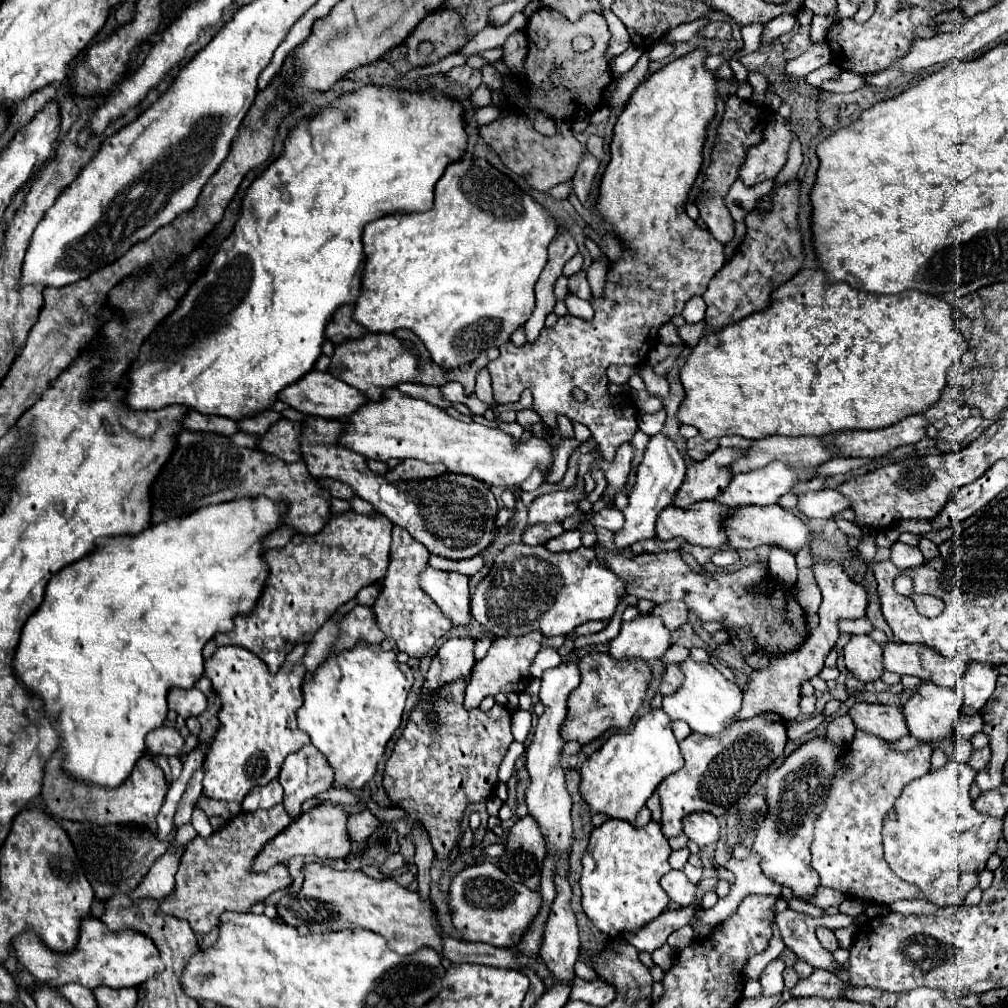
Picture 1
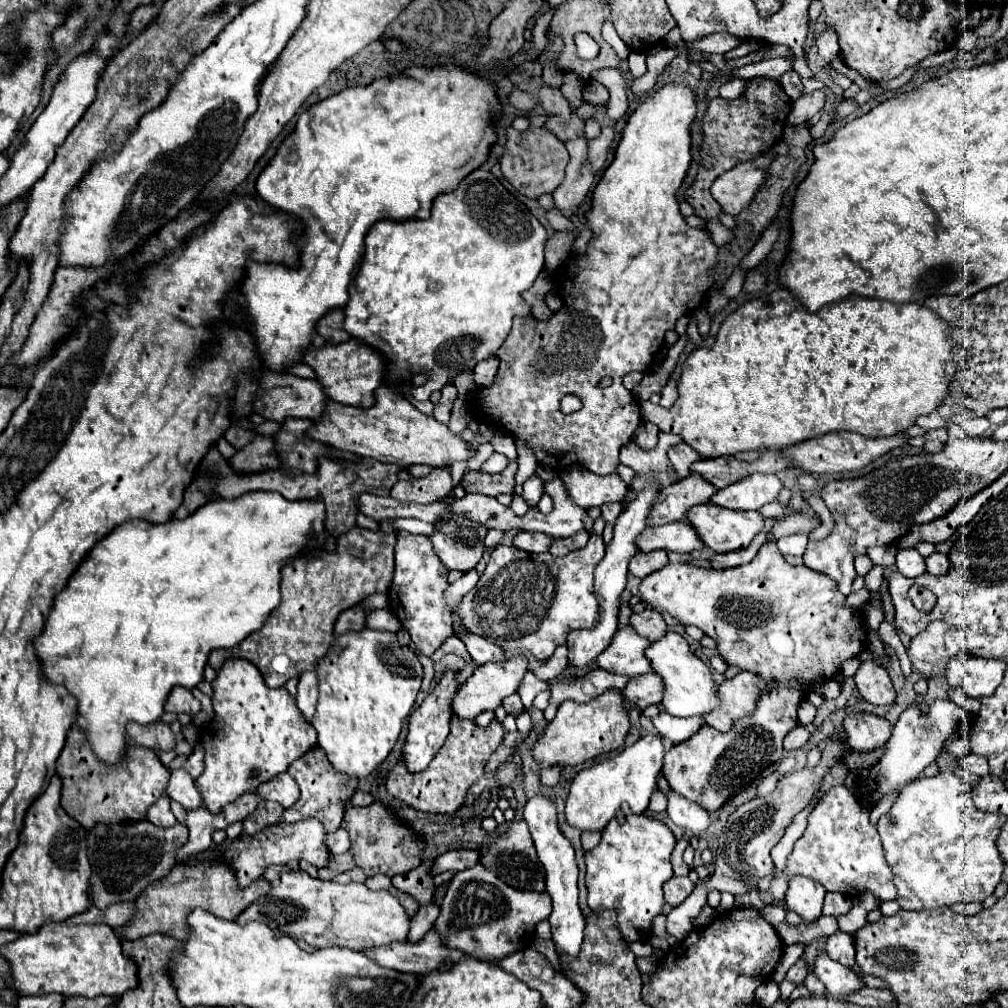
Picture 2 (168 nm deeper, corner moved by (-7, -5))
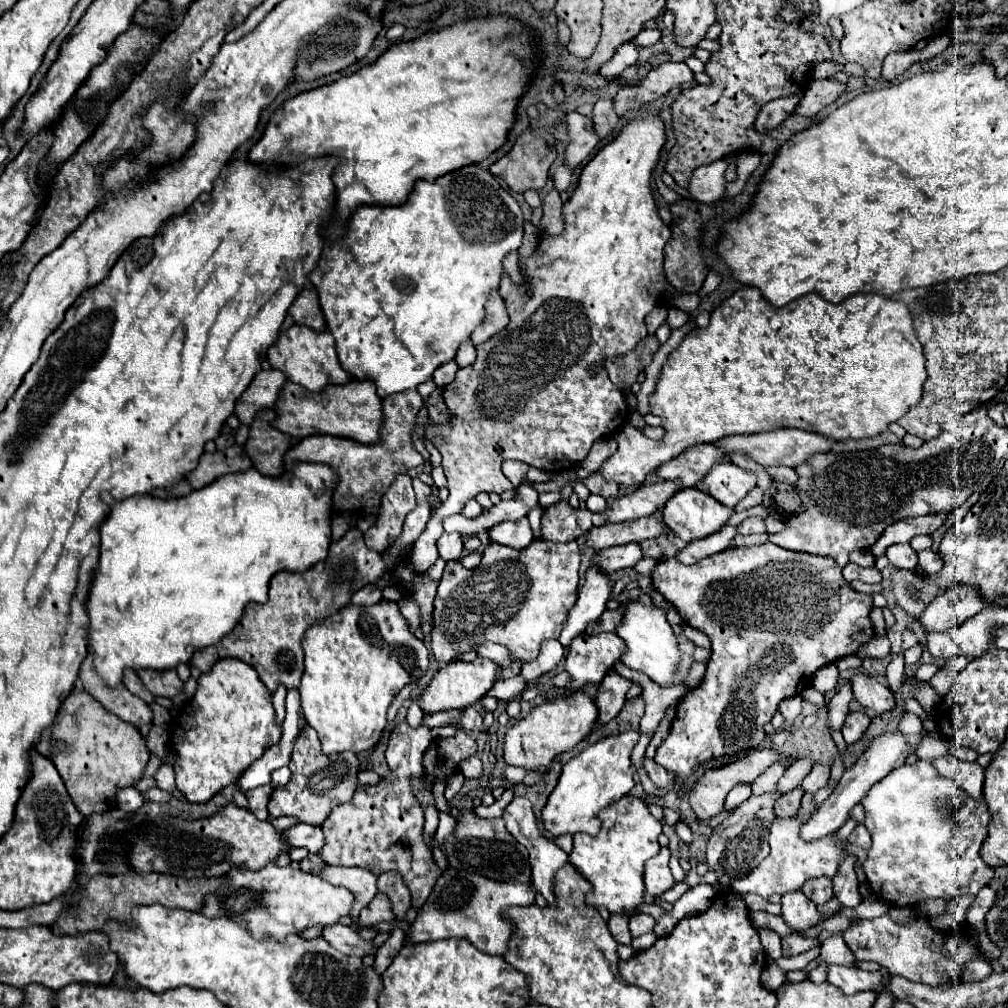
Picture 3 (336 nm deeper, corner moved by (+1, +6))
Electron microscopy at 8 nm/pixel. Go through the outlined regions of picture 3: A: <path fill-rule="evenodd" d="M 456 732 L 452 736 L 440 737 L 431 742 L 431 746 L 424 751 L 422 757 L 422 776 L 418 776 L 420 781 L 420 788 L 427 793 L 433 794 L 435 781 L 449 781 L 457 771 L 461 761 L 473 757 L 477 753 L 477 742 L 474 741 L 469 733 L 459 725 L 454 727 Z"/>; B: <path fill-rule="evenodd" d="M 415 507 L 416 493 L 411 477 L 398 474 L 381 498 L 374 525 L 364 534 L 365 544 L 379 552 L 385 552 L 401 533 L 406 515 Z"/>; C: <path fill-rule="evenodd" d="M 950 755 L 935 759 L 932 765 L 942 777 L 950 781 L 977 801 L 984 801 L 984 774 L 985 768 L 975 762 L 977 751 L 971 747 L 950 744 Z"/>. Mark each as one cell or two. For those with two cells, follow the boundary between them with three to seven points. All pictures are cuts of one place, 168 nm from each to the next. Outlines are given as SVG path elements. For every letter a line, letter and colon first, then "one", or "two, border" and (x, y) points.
A: one
B: one
C: two, border (950, 755), (952, 754), (963, 760), (974, 762)

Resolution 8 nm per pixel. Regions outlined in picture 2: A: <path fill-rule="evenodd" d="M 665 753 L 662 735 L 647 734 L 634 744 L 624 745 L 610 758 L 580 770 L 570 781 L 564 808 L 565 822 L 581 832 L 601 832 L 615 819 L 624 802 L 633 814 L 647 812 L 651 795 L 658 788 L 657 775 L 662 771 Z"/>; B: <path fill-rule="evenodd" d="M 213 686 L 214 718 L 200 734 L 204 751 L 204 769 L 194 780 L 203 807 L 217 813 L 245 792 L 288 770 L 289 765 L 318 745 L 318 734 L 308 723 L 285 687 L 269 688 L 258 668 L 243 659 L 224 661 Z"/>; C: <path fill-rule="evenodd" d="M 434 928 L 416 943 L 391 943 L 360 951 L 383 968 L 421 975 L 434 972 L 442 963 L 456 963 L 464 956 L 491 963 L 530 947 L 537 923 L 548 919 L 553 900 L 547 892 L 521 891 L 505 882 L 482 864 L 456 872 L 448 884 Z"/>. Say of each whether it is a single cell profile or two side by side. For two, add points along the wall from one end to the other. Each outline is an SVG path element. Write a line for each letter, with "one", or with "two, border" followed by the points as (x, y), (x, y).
A: one
B: one
C: two, border (434, 927), (439, 938), (447, 946), (457, 948), (466, 955)

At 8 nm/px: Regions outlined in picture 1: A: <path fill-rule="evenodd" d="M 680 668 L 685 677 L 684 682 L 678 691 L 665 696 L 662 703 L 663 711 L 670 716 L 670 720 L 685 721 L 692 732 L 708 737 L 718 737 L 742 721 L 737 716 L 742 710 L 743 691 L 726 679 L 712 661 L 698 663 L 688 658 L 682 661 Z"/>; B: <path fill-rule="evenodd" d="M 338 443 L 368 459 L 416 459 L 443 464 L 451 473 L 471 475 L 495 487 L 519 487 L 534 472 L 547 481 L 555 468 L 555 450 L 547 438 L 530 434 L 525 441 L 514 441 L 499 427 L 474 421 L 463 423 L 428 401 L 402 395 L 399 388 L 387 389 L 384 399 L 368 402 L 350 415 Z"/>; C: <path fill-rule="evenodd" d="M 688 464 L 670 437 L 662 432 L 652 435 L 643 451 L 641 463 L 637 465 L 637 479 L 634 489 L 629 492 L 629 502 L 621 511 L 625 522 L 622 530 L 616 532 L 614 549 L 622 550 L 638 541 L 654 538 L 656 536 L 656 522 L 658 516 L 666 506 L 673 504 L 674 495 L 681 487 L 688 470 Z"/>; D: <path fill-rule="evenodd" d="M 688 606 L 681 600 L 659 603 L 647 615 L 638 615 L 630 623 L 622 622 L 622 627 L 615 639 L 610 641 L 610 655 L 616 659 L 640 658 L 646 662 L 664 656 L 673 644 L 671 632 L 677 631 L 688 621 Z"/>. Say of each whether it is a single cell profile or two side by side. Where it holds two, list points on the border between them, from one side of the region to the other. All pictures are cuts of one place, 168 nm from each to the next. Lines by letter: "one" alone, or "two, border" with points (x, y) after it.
A: one
B: one
C: one
D: two, border (652, 611), (662, 621), (671, 631)

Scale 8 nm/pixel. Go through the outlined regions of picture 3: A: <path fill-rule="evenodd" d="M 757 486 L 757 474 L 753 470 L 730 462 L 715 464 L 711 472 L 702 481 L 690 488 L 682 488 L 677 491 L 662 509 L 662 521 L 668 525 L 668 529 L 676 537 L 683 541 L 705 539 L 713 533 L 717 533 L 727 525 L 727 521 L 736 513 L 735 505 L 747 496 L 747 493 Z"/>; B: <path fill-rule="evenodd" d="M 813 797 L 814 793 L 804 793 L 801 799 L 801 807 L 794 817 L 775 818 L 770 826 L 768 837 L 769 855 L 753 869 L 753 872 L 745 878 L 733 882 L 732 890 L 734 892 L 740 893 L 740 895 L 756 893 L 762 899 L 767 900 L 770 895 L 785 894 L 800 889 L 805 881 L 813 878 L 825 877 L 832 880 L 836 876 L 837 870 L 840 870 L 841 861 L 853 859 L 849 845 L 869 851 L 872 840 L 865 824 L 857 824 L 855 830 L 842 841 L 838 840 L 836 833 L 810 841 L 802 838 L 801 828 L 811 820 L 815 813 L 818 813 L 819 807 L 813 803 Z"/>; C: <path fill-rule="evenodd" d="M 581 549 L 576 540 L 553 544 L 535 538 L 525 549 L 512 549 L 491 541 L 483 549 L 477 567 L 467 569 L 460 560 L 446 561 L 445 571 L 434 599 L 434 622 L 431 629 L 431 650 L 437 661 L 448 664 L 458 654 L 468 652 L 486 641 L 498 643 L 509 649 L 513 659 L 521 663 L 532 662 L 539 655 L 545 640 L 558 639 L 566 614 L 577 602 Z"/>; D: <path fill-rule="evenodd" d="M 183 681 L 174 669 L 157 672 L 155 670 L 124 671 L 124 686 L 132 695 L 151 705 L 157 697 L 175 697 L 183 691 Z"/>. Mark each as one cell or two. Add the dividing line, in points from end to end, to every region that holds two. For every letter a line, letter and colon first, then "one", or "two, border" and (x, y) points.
A: two, border (694, 486), (710, 494), (721, 503), (733, 508)
B: one
C: one
D: two, border (136, 672), (135, 674), (142, 684), (154, 696)

